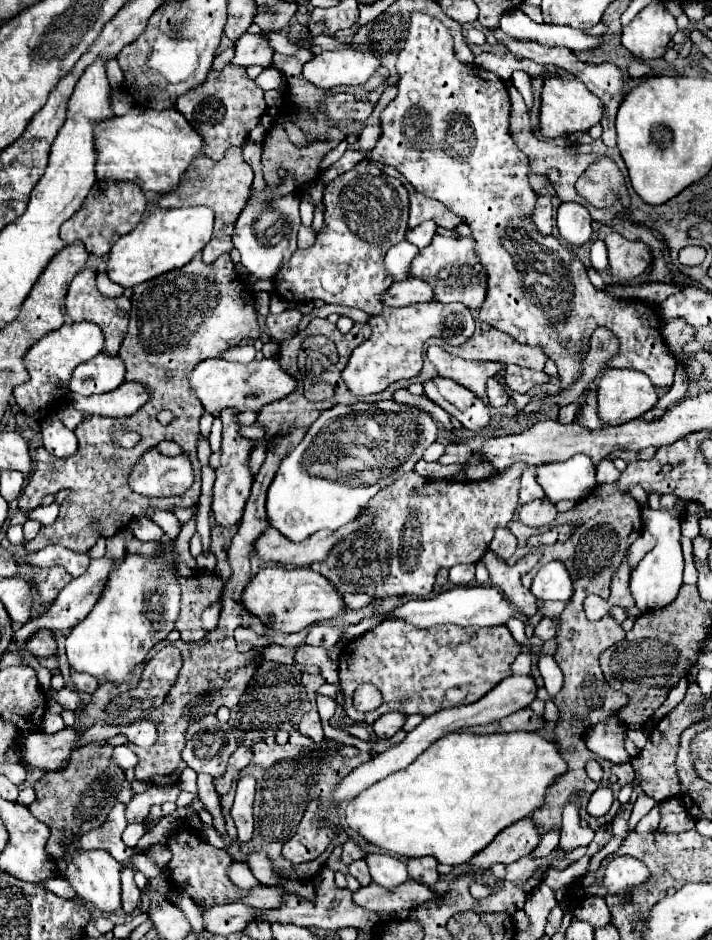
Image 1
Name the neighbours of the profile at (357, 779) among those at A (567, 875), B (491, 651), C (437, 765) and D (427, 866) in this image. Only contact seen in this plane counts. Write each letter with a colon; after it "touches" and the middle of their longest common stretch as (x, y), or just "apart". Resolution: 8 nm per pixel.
A: apart
B: touches (469, 703)
C: touches (404, 767)
D: apart

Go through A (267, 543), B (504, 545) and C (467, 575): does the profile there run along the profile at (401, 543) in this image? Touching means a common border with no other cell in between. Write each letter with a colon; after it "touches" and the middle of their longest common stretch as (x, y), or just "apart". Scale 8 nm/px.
A: touches (346, 536)
B: touches (494, 533)
C: touches (462, 563)

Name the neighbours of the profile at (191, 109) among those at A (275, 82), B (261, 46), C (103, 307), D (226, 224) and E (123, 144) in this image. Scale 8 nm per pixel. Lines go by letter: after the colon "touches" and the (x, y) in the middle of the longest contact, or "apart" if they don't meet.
A: touches (258, 85)
B: touches (238, 65)
C: apart
D: touches (223, 154)
E: touches (193, 128)

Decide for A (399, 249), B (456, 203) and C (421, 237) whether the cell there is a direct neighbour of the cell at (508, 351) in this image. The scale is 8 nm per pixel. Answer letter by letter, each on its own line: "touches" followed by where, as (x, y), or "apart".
A: apart
B: touches (519, 341)
C: apart

